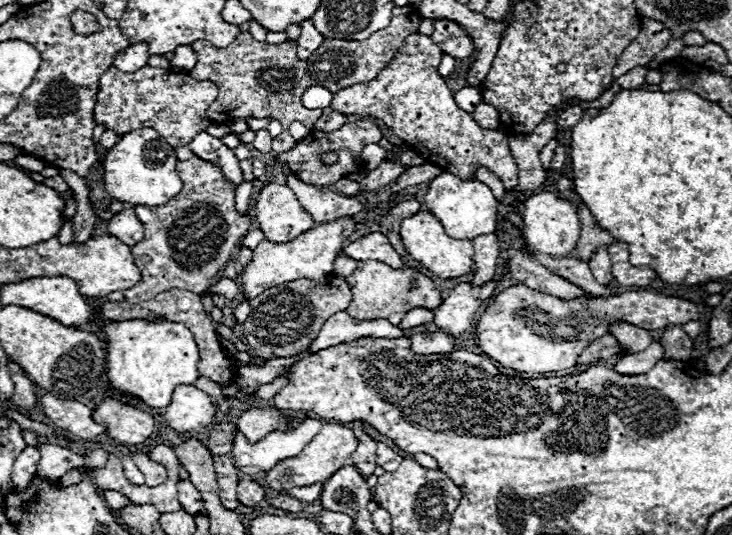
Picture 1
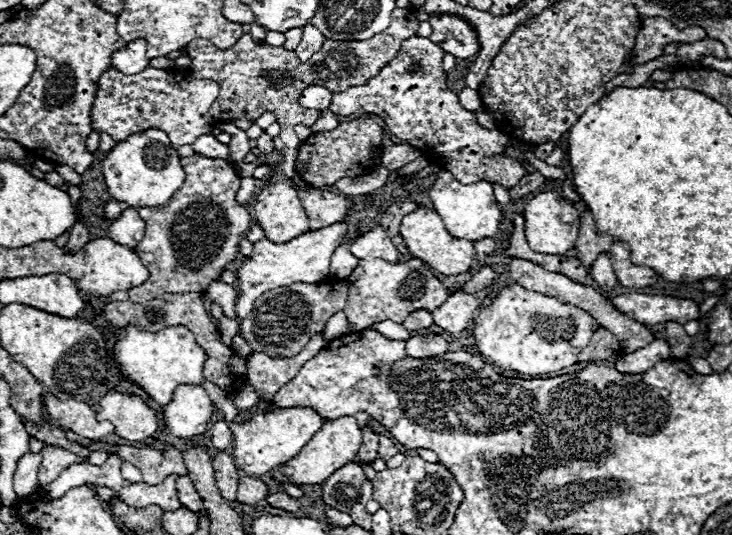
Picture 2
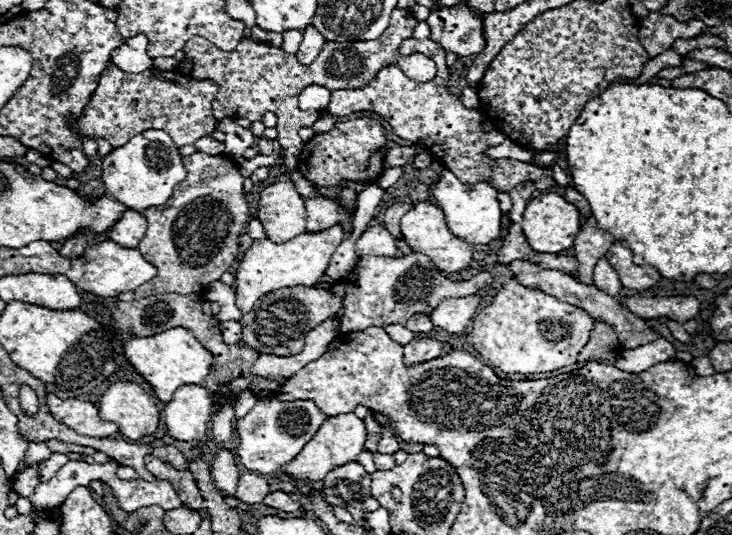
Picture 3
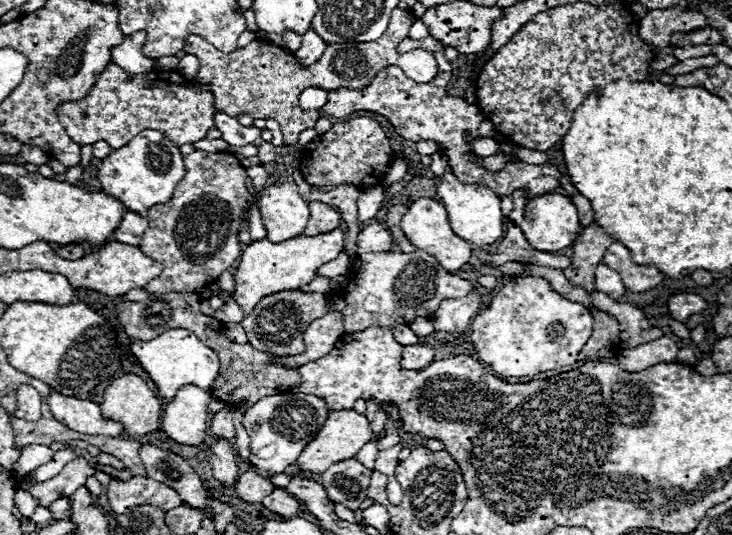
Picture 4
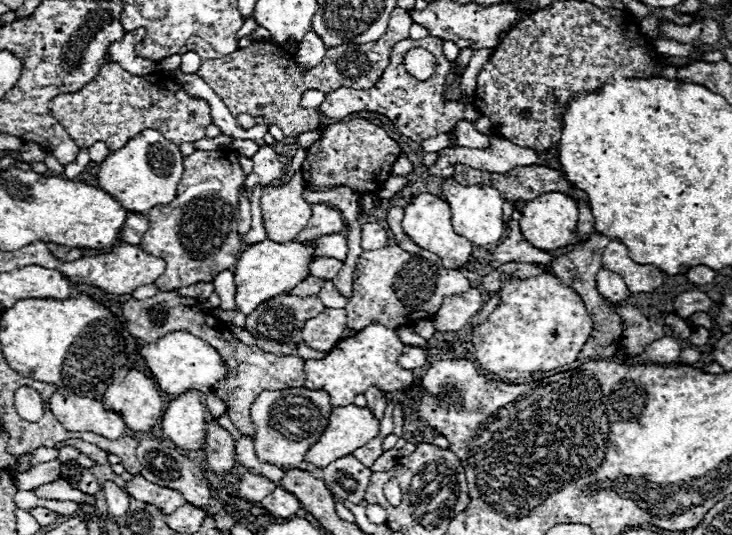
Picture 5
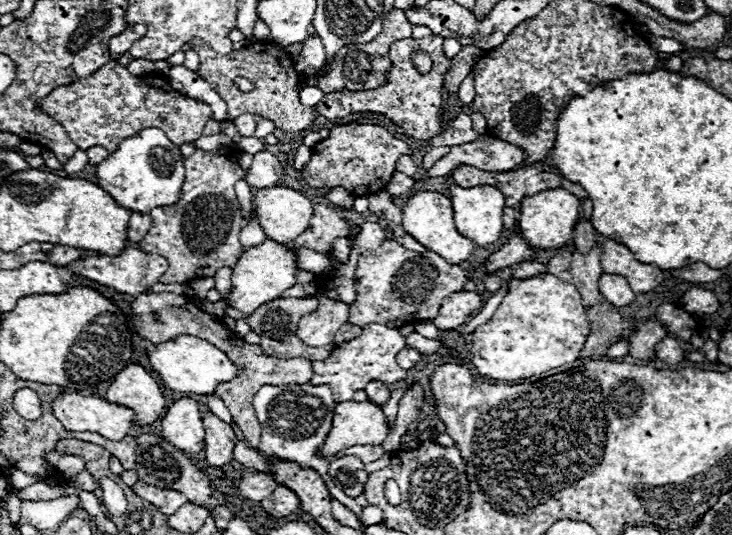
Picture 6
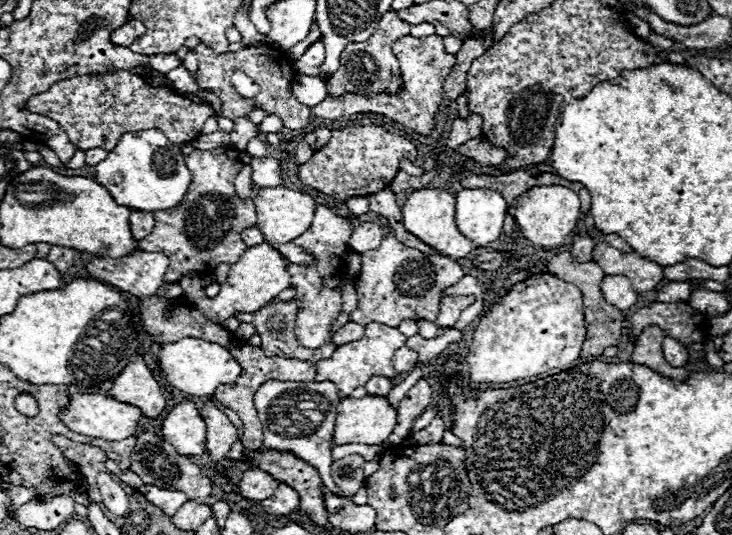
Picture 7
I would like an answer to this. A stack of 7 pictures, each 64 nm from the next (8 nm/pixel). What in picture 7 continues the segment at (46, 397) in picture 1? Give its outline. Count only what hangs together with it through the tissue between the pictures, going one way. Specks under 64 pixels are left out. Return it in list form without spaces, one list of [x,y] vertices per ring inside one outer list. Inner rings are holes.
[[[72,394],[68,398],[68,408],[64,408],[64,412],[60,412],[60,418],[72,432],[96,436],[96,438],[104,438],[104,440],[124,440],[128,436],[134,436],[138,422],[142,418],[142,412],[136,406],[118,402],[118,400],[102,396],[102,394]]]

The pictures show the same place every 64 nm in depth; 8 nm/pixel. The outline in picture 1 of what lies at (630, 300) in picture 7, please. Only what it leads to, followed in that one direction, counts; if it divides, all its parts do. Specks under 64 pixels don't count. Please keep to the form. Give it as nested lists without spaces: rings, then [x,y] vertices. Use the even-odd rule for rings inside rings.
[[[598,248],[592,254],[592,260],[588,260],[590,272],[592,276],[596,276],[598,284],[608,286],[612,280],[612,270],[610,270],[610,256],[608,256],[608,248]]]

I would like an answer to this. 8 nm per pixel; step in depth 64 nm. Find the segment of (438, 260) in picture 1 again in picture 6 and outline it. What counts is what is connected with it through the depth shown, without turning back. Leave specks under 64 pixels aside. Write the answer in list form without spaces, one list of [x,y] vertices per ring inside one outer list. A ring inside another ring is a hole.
[[[416,192],[406,206],[402,208],[404,218],[402,218],[402,228],[420,244],[424,244],[424,248],[438,252],[440,256],[444,256],[444,260],[448,260],[448,264],[462,264],[470,258],[470,254],[474,252],[476,244],[472,240],[466,240],[460,232],[456,232],[454,220],[452,220],[452,202],[448,196],[438,194],[438,192]]]

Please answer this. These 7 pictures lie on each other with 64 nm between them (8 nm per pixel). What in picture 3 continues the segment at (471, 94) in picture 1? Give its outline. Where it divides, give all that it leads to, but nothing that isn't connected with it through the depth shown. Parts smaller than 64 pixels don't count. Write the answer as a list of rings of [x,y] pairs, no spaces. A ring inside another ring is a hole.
[[[466,86],[460,94],[460,100],[466,104],[466,108],[480,108],[480,98],[478,98],[478,90]]]

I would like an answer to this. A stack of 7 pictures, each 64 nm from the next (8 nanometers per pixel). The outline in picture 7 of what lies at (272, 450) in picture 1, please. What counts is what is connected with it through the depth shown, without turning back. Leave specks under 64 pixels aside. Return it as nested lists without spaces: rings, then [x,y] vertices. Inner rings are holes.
[[[268,380],[258,388],[254,394],[254,406],[258,412],[258,418],[264,428],[264,442],[262,448],[272,448],[278,452],[292,452],[294,456],[300,456],[306,464],[312,464],[320,476],[322,484],[328,492],[336,496],[344,496],[332,476],[330,476],[330,442],[336,422],[336,406],[340,398],[336,396],[336,386],[330,382],[280,382],[280,380]]]

